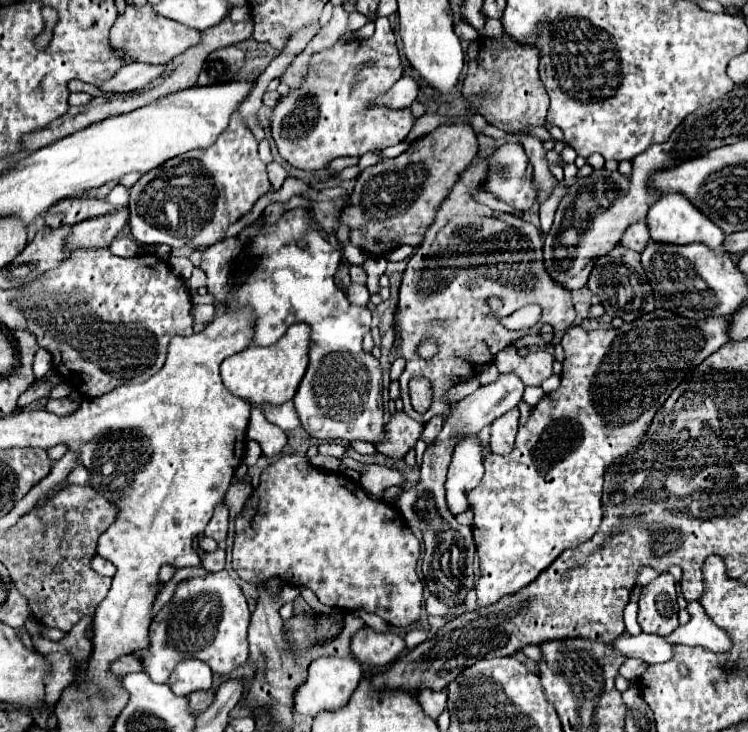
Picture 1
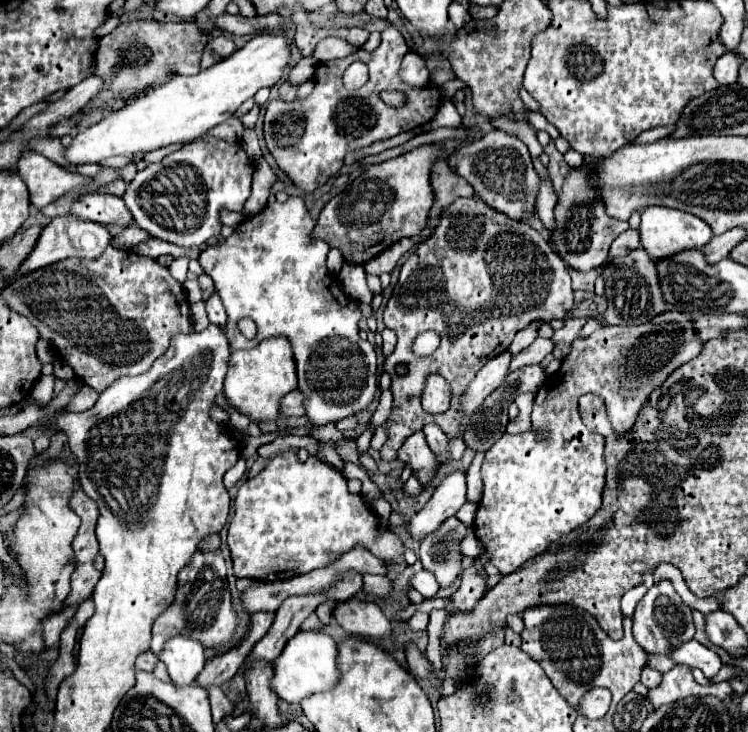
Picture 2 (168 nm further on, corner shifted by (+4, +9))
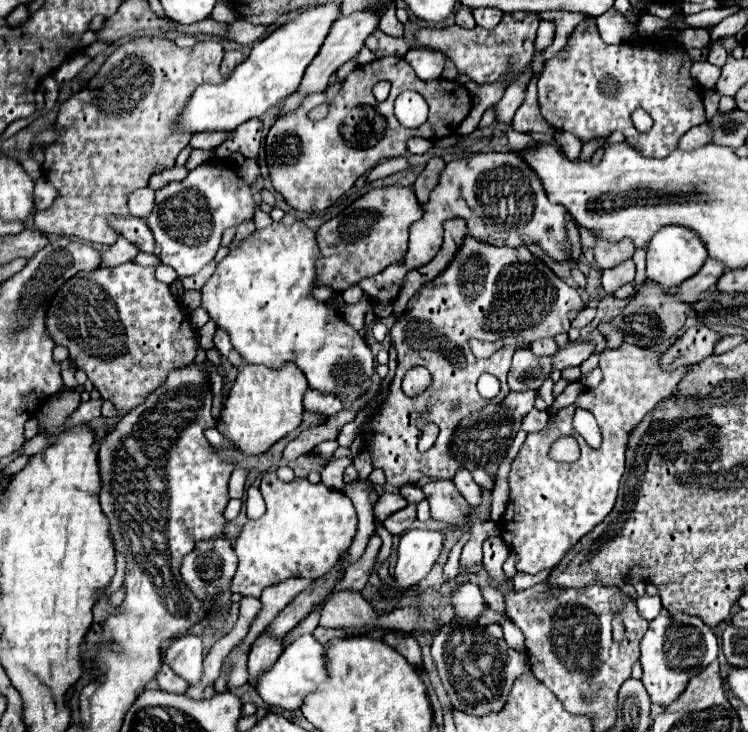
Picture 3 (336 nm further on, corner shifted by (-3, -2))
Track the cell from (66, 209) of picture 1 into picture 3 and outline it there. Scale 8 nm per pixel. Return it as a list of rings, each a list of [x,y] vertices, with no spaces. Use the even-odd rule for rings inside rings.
[[[128,216],[128,218],[116,218],[110,224],[112,228],[116,228],[116,232],[120,232],[120,236],[136,244],[140,252],[148,252],[148,254],[156,252],[156,242],[152,240],[152,232],[144,220]]]

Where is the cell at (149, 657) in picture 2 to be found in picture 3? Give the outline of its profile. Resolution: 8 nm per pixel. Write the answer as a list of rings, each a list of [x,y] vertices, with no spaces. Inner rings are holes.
[[[162,664],[162,670],[158,672],[156,680],[158,680],[158,688],[160,688],[160,690],[166,690],[166,692],[184,694],[186,688],[188,688],[188,682],[184,682],[184,678],[176,676],[176,674],[172,672],[172,668],[166,666],[166,664]]]

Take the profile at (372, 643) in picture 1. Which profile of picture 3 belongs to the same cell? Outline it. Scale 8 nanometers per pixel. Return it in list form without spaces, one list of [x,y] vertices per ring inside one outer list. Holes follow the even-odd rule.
[[[332,592],[320,612],[320,626],[326,628],[360,628],[372,622],[376,614],[360,592]]]

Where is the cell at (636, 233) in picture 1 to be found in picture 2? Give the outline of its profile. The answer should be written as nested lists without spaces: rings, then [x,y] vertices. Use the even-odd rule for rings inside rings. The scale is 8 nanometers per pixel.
[[[627,229],[625,233],[621,233],[613,245],[611,245],[611,251],[609,251],[609,259],[613,257],[619,257],[619,255],[625,255],[627,251],[631,249],[637,249],[641,245],[641,239],[639,239],[639,231],[637,229]]]

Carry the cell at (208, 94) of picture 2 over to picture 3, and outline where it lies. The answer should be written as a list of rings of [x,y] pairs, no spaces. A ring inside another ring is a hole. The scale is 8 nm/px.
[[[326,2],[322,6],[314,6],[304,10],[302,14],[294,16],[280,28],[276,28],[268,38],[254,44],[250,56],[232,72],[232,76],[222,84],[204,84],[198,86],[192,94],[184,114],[178,120],[178,126],[190,130],[192,134],[198,132],[214,132],[224,130],[232,132],[242,122],[250,118],[262,116],[268,108],[282,102],[286,96],[296,92],[306,66],[318,54],[324,38],[330,32],[330,26],[340,16],[340,6],[334,2]]]

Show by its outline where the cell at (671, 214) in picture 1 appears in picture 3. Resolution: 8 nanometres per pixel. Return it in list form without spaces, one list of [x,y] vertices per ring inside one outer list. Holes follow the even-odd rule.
[[[664,226],[654,234],[646,248],[646,278],[658,282],[662,288],[672,288],[694,276],[706,258],[708,252],[692,230],[680,226]]]

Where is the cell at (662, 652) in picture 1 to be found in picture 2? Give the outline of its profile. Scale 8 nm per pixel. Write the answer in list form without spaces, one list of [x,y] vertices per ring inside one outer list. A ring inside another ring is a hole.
[[[695,639],[685,641],[685,645],[677,645],[677,649],[673,649],[669,653],[669,657],[675,663],[685,663],[689,667],[699,667],[705,673],[705,677],[709,677],[709,679],[713,679],[723,665],[721,657],[713,649],[701,645]]]

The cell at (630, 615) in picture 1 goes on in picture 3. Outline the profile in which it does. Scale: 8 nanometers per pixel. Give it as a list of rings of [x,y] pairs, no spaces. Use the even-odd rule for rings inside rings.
[[[644,594],[644,596],[636,598],[636,606],[638,606],[640,616],[642,616],[642,618],[646,618],[648,622],[650,622],[650,620],[654,620],[654,618],[660,614],[660,610],[662,610],[660,596],[648,596],[648,594]]]

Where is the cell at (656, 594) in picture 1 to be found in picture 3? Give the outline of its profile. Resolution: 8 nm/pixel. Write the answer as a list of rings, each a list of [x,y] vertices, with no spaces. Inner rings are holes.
[[[660,612],[658,618],[650,622],[650,628],[642,640],[642,682],[652,698],[654,704],[666,708],[672,700],[678,700],[680,692],[686,688],[686,680],[696,676],[702,668],[706,668],[718,656],[718,640],[714,632],[696,616],[676,614],[670,616],[668,612]]]

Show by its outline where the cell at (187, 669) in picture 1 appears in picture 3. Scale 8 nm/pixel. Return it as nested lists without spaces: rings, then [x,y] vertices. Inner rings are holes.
[[[184,634],[170,642],[164,652],[164,662],[182,676],[188,684],[196,684],[202,678],[202,640],[196,634]]]

